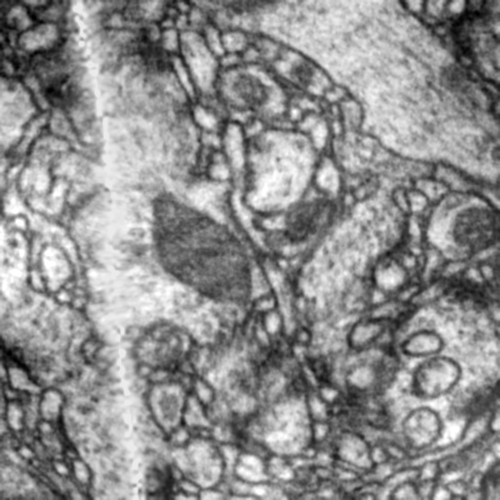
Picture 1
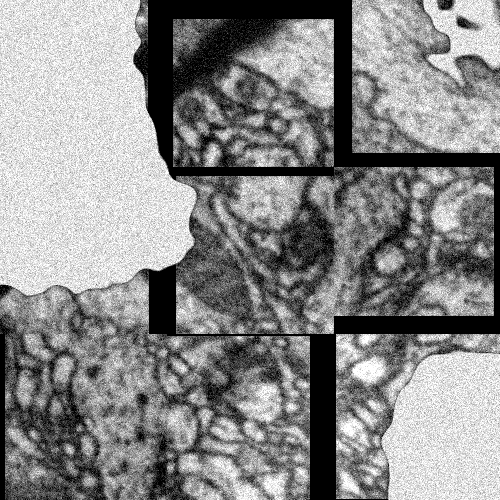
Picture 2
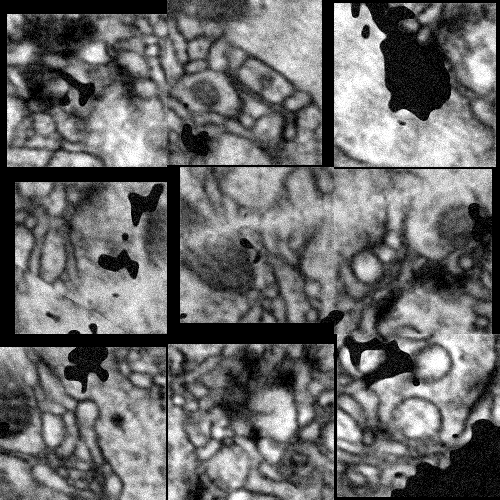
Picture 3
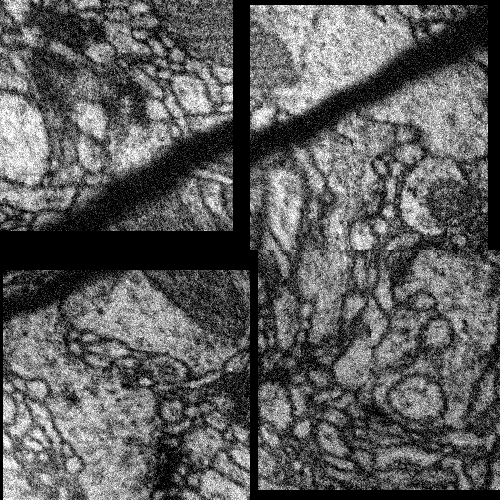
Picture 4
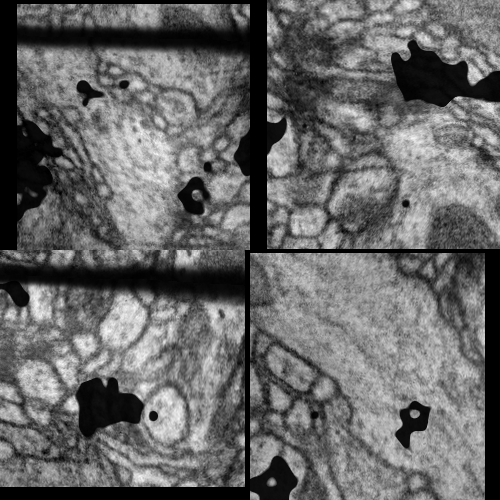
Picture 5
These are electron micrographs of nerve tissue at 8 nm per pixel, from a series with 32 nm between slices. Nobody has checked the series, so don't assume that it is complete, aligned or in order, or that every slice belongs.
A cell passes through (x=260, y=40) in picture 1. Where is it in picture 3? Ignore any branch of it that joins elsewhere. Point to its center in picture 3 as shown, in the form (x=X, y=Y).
(x=236, y=58)

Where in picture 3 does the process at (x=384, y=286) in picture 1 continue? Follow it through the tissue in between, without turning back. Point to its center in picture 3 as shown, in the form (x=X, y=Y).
(x=368, y=269)

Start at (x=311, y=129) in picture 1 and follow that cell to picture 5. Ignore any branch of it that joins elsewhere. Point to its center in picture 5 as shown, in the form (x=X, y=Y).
(x=300, y=418)

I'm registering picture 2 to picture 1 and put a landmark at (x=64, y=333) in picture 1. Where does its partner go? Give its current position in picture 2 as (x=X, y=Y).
(x=55, y=301)

